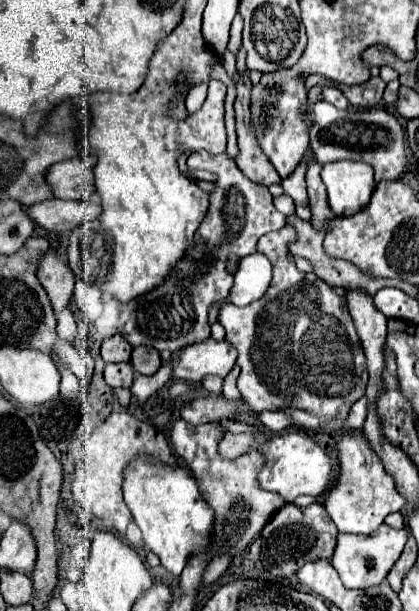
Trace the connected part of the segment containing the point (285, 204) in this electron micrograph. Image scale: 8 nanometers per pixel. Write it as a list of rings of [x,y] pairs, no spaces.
[[[279,196],[279,198],[275,198],[275,208],[277,208],[281,214],[285,214],[285,216],[293,216],[293,214],[295,214],[295,206],[293,206],[293,202],[291,202],[289,196]]]

